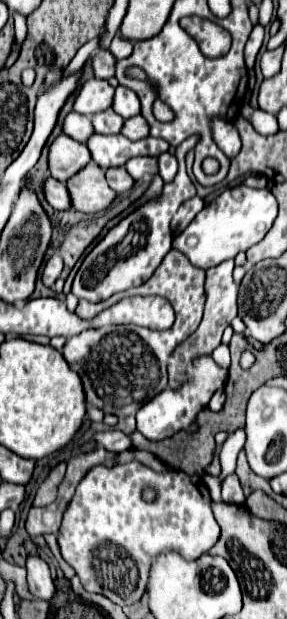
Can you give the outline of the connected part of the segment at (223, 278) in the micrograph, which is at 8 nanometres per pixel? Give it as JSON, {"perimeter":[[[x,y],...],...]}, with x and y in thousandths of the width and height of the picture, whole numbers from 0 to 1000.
{"perimeter":[[[794,418],[794,422],[780,422],[780,425],[767,425],[767,428],[718,438],[718,499],[711,499],[711,512],[704,512],[704,522],[690,525],[690,532],[669,538],[669,544],[655,544],[641,554],[627,554],[627,561],[613,561],[613,567],[599,570],[599,580],[585,586],[585,609],[592,609],[585,625],[613,628],[641,619],[641,612],[648,612],[641,596],[655,593],[655,586],[690,574],[732,574],[767,557],[780,532],[822,512],[829,464],[808,451],[808,435],[815,435],[815,418]]]}

